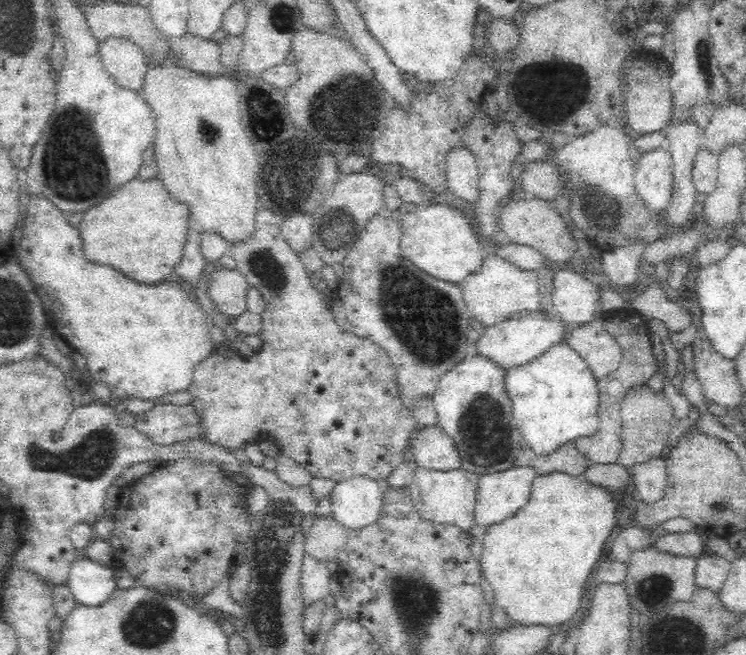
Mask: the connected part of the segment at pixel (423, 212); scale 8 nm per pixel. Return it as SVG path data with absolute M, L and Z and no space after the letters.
M402 202L398 210L387 214L401 224L399 249L404 258L422 272L454 285L463 283L467 276L478 272L484 256L480 254L480 245L470 223L456 208L448 208L444 204Z

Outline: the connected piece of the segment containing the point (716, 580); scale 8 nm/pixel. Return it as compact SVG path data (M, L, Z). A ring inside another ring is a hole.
M706 553L696 558L693 579L696 588L712 589L715 593L723 586L730 562L722 556Z

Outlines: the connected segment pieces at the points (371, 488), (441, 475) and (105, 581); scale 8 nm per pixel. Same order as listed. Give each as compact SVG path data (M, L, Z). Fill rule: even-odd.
M352 476L334 485L330 516L349 529L359 529L378 518L383 486L367 476Z
M416 467L412 470L412 480L409 488L412 501L420 514L428 520L435 520L446 524L455 524L463 529L474 527L472 523L472 508L476 501L478 475L462 468L448 470L432 470Z
M84 558L71 564L67 585L75 605L99 607L116 589L114 571Z

